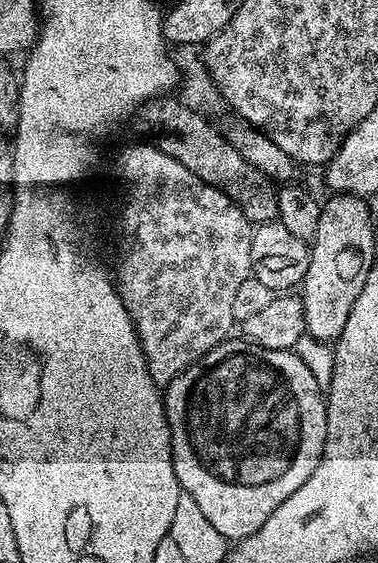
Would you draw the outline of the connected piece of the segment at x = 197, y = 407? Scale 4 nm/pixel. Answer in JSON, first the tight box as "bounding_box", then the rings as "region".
{"bounding_box":[164,336,326,540],"region":[[[231,336],[226,341],[221,342],[216,348],[212,348],[198,362],[192,365],[180,376],[173,378],[169,386],[164,390],[164,401],[166,404],[166,419],[170,428],[170,443],[172,444],[172,464],[176,472],[176,480],[181,493],[192,496],[196,500],[196,505],[204,511],[204,517],[216,527],[216,532],[224,536],[227,540],[237,540],[252,536],[256,528],[264,525],[264,520],[312,476],[312,471],[316,464],[320,464],[320,456],[324,452],[324,440],[326,439],[326,400],[323,387],[316,384],[316,376],[308,372],[304,360],[295,354],[293,350],[277,350],[276,348],[264,348],[260,344],[247,340],[242,336]]]}

